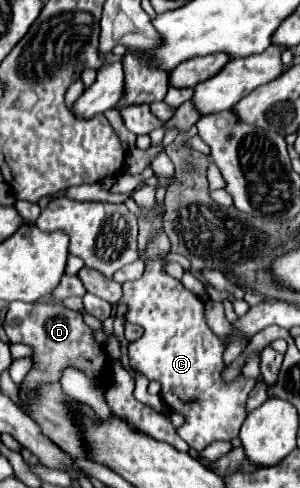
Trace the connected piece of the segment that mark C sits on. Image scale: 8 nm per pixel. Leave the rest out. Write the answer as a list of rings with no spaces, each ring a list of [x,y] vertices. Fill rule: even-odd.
[[[164,257],[148,261],[146,271],[144,263],[136,261],[114,273],[118,283],[124,283],[124,297],[120,303],[128,305],[126,321],[142,323],[144,337],[130,343],[130,367],[142,371],[148,379],[160,381],[164,403],[182,414],[185,423],[178,429],[178,435],[202,451],[214,441],[232,441],[238,437],[238,431],[246,419],[246,399],[254,389],[254,381],[240,375],[234,383],[224,383],[220,379],[224,371],[222,353],[226,339],[214,335],[204,321],[204,303],[192,291],[172,277],[164,269]],[[142,277],[142,279],[140,279]],[[138,279],[138,281],[134,281]]]

